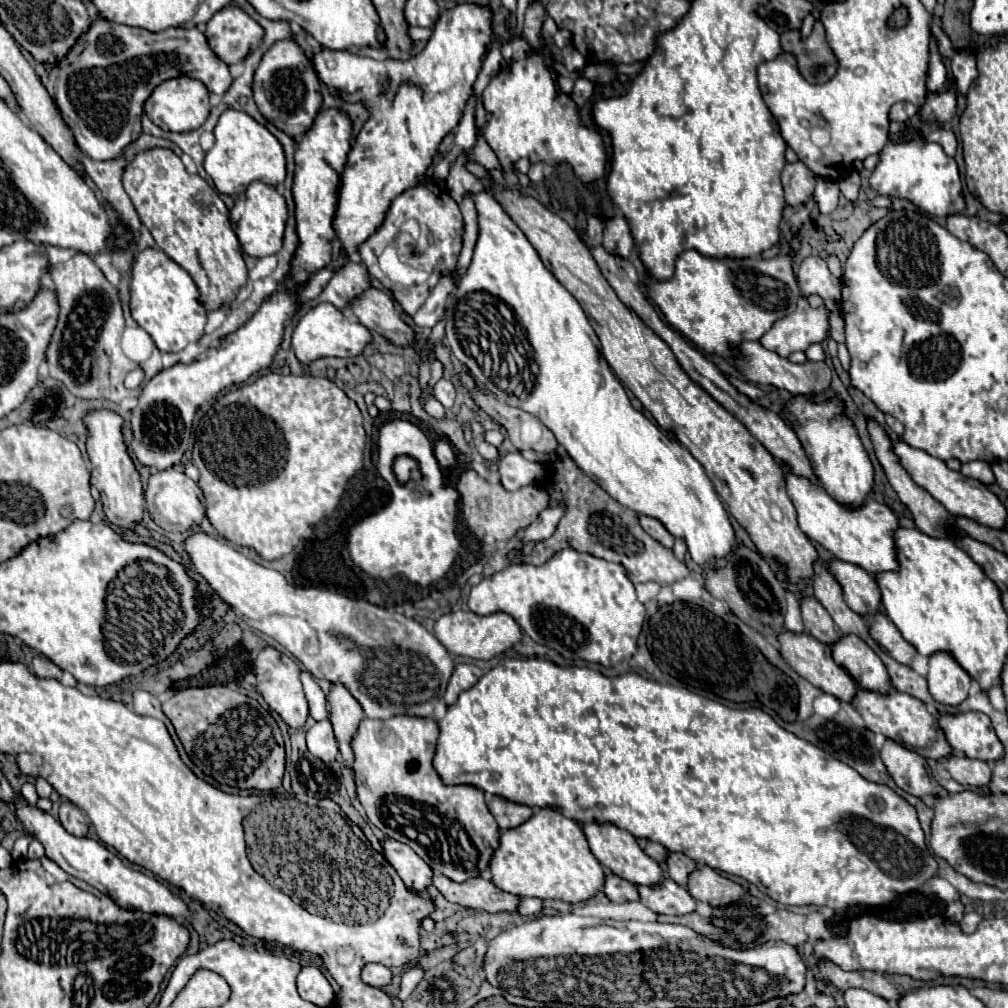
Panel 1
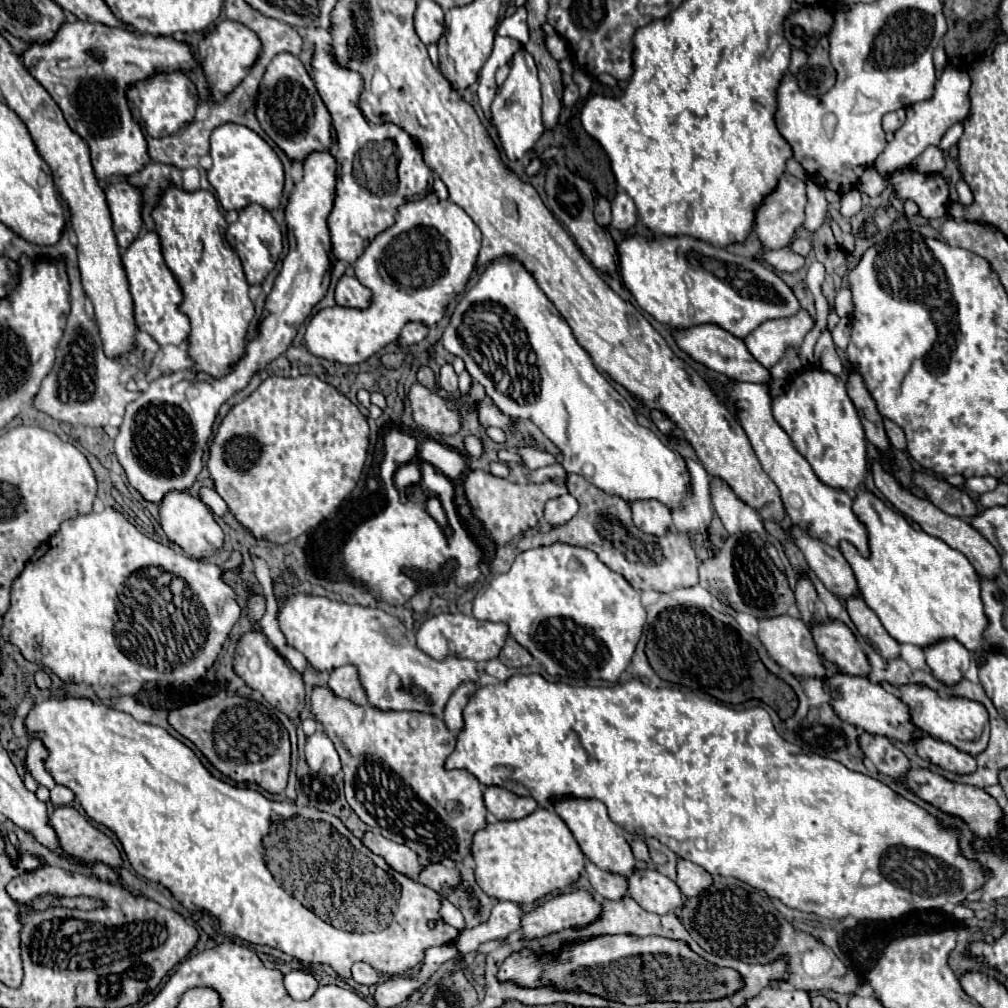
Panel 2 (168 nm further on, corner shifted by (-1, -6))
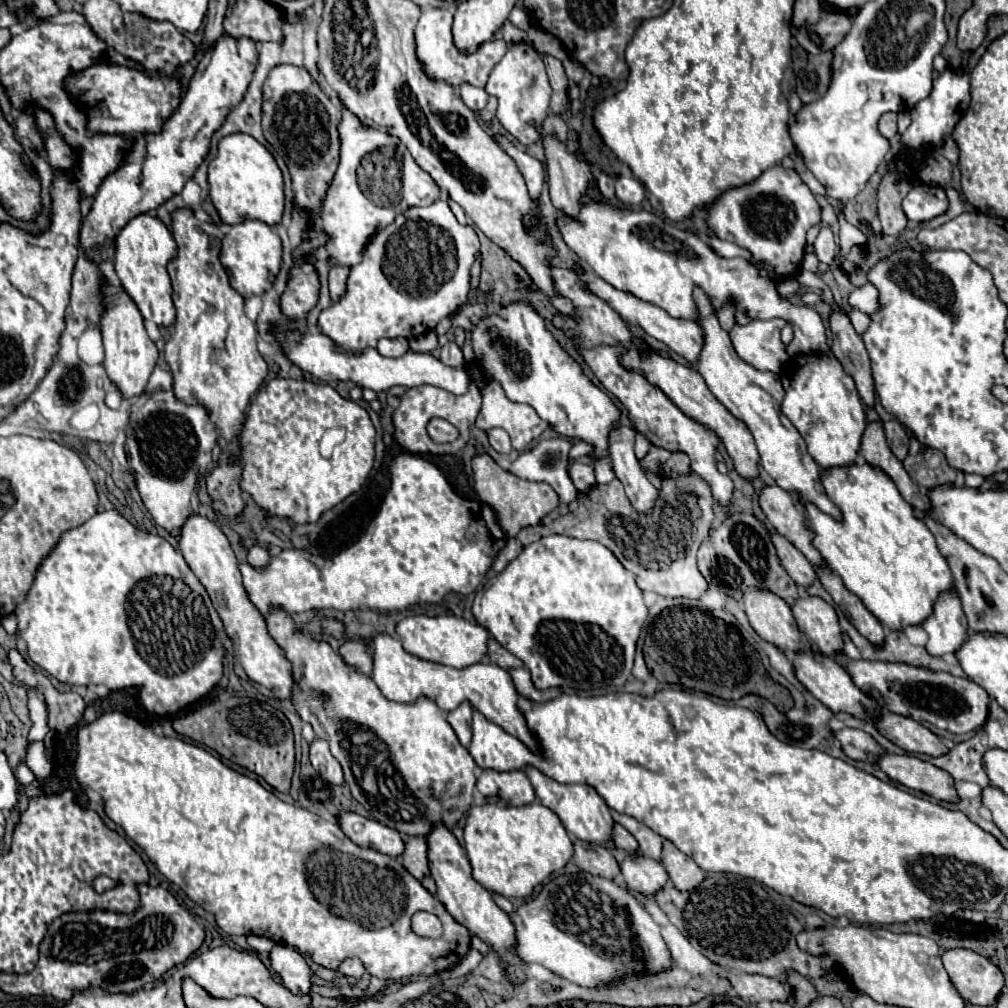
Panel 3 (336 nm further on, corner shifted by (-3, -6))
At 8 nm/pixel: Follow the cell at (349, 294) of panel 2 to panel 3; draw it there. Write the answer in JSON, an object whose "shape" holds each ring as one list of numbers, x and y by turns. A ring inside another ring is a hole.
{"shape":[[333,265,329,271,329,291,331,299,339,301,347,293,347,277,349,277,349,267,343,265]]}

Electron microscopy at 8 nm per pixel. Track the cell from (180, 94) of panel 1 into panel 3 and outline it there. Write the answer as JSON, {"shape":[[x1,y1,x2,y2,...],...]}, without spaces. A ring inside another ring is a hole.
{"shape":[[107,61,95,63,79,75,71,75,71,79,67,79,67,91,71,91,73,99,77,99,83,107,87,105,87,127,91,131,113,135,159,133,183,97,183,89,177,77,165,77,161,73,151,75,143,69,109,65]]}

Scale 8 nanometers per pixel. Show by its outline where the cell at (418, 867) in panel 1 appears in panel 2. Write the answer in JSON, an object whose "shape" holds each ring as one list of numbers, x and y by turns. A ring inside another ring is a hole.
{"shape":[[365,831,363,839,361,839,369,851,373,851,375,855,381,855,395,871,417,879,419,871,421,871,421,863,417,859,417,853,401,843,395,843,387,837,383,837,381,833,373,833,373,831]]}

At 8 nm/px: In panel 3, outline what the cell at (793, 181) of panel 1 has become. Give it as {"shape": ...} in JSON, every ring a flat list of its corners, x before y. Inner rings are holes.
{"shape":[[777,165,777,167,767,169,753,183,723,193,719,197,719,201,715,201,711,207,707,207,707,221,719,239,725,239,725,241,731,241,731,243,737,243,737,245,749,249,755,265,757,265,757,261,765,261,765,263,773,265,773,269,779,277,791,277,791,275,797,275,801,269,801,259,805,255,805,233,809,227,817,225,821,221,821,211,819,211,817,199,813,197,809,187,801,181,801,177,793,169,785,169,785,167]]}

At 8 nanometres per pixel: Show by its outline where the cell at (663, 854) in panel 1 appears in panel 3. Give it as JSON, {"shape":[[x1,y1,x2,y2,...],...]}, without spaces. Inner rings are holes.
{"shape":[[615,823,615,827,613,827,613,839,615,839,617,849,623,849,623,851,627,851,631,855,635,855,639,851,637,839,625,827,619,827,619,823]]}

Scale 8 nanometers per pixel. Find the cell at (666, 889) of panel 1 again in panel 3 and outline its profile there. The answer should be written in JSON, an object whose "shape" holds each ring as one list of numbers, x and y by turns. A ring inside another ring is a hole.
{"shape":[[631,855,621,863,621,873,631,891,643,895,655,895,669,881,669,875,661,863,643,855]]}

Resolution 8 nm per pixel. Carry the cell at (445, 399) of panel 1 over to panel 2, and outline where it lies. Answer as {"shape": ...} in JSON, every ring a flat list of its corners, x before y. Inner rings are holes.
{"shape":[[445,363,439,371,439,385,443,389,447,389,449,393,455,393,457,391,457,373,453,371,453,365,451,363]]}

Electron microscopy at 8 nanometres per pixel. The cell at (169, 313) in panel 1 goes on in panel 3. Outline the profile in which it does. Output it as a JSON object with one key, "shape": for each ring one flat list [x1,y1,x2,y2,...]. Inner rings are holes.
{"shape":[[137,215,123,227,123,231,115,239,117,255,115,255,115,273,129,293,129,297,139,307,143,319,157,323,159,327,171,327,175,321,173,307,173,289,171,279,167,275,167,263,175,257,175,241,171,231,151,215]]}

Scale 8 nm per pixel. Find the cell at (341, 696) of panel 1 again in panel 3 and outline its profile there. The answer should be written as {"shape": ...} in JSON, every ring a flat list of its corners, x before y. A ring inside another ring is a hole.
{"shape":[[345,641,339,649,341,659,361,675,371,675,371,657,367,655,363,641]]}

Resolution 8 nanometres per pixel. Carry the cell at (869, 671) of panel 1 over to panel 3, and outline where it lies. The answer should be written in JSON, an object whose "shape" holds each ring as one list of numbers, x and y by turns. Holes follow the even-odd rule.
{"shape":[[819,597,797,599,793,605,793,615,799,629,805,633,807,641,815,645,827,657,839,657,845,653,843,631,837,613]]}

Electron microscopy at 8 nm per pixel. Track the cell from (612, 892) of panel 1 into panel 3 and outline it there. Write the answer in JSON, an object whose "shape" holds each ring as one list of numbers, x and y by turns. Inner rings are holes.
{"shape":[[575,841,573,863,581,871,587,871,595,877,603,877,603,879,611,879,611,881,621,873,619,863,615,861,615,857,611,855,609,849,591,845,591,843,583,843,583,841]]}

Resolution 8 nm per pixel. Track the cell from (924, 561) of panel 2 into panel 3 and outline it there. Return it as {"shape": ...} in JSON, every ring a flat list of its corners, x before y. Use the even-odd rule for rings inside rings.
{"shape":[[863,461,821,471,821,479,825,493,843,513,843,519,835,521,817,507,805,505,807,523,815,533,813,545,821,551,825,563,885,627,905,631,911,625,921,625,933,613,939,595,955,589,947,557,939,551,931,531,915,519,895,483]]}

